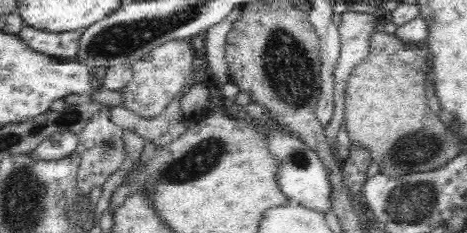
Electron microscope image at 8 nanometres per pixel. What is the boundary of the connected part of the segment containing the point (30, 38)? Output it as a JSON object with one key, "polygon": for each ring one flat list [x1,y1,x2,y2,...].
{"polygon":[[27,26,19,30,18,36,23,40,23,43,35,51,54,59,67,61,75,59,76,53,79,51,82,33,76,30,50,34,49,31,41,31,35,27]]}

